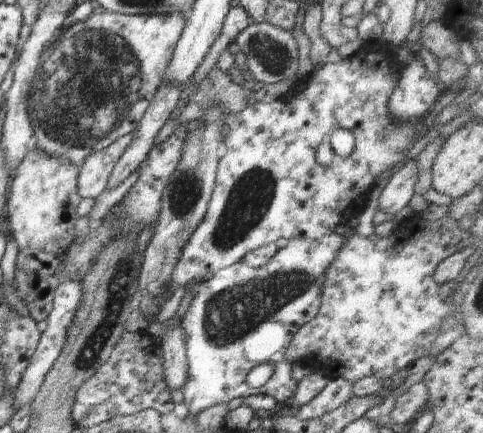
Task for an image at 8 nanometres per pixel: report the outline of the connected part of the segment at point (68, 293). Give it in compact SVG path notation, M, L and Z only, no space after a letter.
M62 280L56 287L53 298L53 307L47 316L48 325L46 330L41 334L39 343L37 344L34 354L31 356L30 362L25 370L25 374L20 382L19 392L17 393L17 410L29 404L41 389L46 373L52 368L54 361L60 356L64 345L66 344L69 326L75 319L75 312L78 310L82 300L81 284L79 281Z

